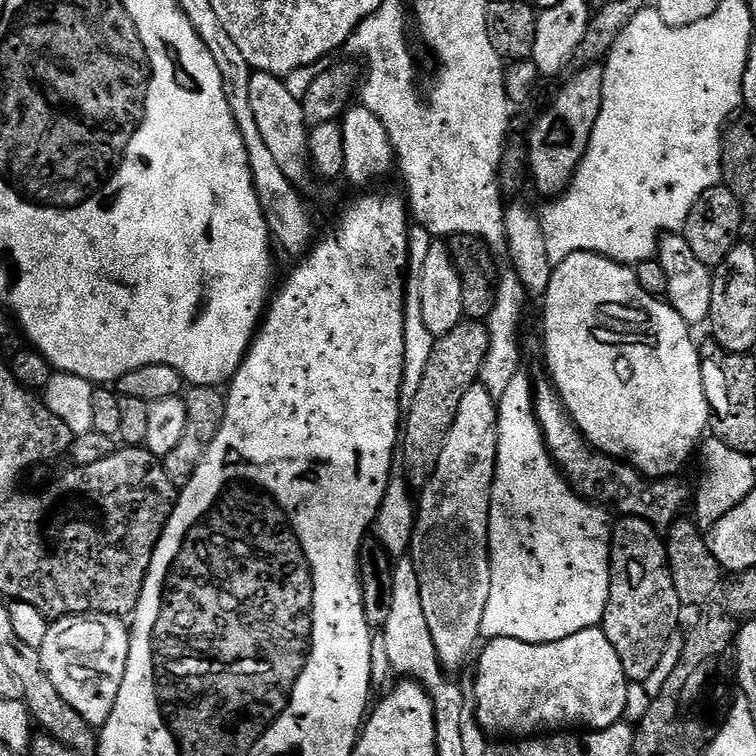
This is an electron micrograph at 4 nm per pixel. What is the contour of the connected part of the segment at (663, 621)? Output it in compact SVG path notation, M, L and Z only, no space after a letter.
M620 516L612 526L612 573L610 574L610 598L606 602L602 627L610 646L622 662L622 670L630 682L640 683L651 694L659 692L664 679L678 666L684 649L685 629L680 629L682 605L678 590L674 590L674 578L668 565L668 550L663 535L650 522L633 516Z

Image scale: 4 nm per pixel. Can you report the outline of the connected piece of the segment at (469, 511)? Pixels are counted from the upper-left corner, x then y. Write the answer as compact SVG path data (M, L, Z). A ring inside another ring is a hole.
M477 382L470 390L466 390L466 395L458 406L454 426L448 431L448 437L444 440L444 449L438 458L438 466L418 496L410 558L414 562L414 570L418 570L422 611L426 614L426 626L430 626L430 638L434 640L434 650L438 650L438 658L448 670L456 667L459 669L465 663L463 660L467 658L468 651L475 646L476 640L481 639L482 614L486 614L486 601L490 599L488 527L492 483L496 477L497 407L498 401L481 383Z

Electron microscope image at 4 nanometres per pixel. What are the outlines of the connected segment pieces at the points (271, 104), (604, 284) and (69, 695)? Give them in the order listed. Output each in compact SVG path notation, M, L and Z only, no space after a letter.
M269 72L253 73L250 80L250 106L254 118L257 119L258 130L269 147L270 154L281 167L282 174L290 178L292 183L301 183L306 172L310 170L308 155L309 128L305 122L304 106L301 99L287 88L281 77L270 75Z
M575 252L570 254L570 258L566 258L560 264L555 265L552 270L552 277L550 278L548 291L542 297L542 303L544 303L544 352L548 355L548 368L552 371L552 377L550 377L551 383L554 385L557 392L559 392L562 402L566 406L566 410L572 416L572 421L576 424L577 430L584 435L585 440L592 445L593 448L598 449L600 452L605 452L608 456L612 456L615 460L623 460L625 464L628 464L631 468L636 468L644 476L649 478L672 478L684 468L684 463L692 456L692 451L697 451L698 445L705 439L706 433L710 428L710 409L708 406L708 399L706 398L706 390L702 386L702 366L700 365L700 358L702 355L701 349L696 348L696 344L692 341L693 329L687 322L682 319L676 311L673 310L671 304L667 299L659 296L651 296L642 290L642 286L639 285L638 278L636 277L635 267L627 264L619 264L616 260L609 260L607 256L600 256L596 252Z
M88 612L75 616L64 616L53 620L48 625L46 642L38 649L42 658L42 666L54 682L54 690L62 694L86 723L99 730L103 728L110 718L110 710L114 710L114 702L118 702L118 690L122 690L122 678L126 674L126 662L130 654L130 628L119 616L111 616L108 613Z

